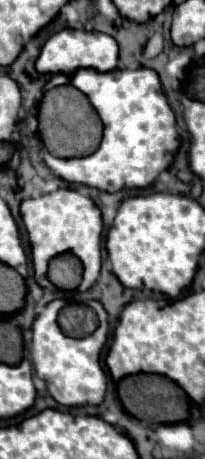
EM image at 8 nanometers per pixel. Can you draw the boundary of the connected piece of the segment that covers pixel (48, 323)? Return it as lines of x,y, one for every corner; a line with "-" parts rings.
54,299
52,303
48,303
44,313
40,313
32,325
34,371
40,379
46,381
48,393
60,405
68,405
68,407
72,407
72,405
100,405
106,395
106,373
100,367
100,353
102,353
106,339
108,339
108,316
99,301
90,300
87,305
95,311
99,320
98,329
90,337
74,339
74,337
68,337
62,333
56,317
58,317
58,311
64,307
64,299

